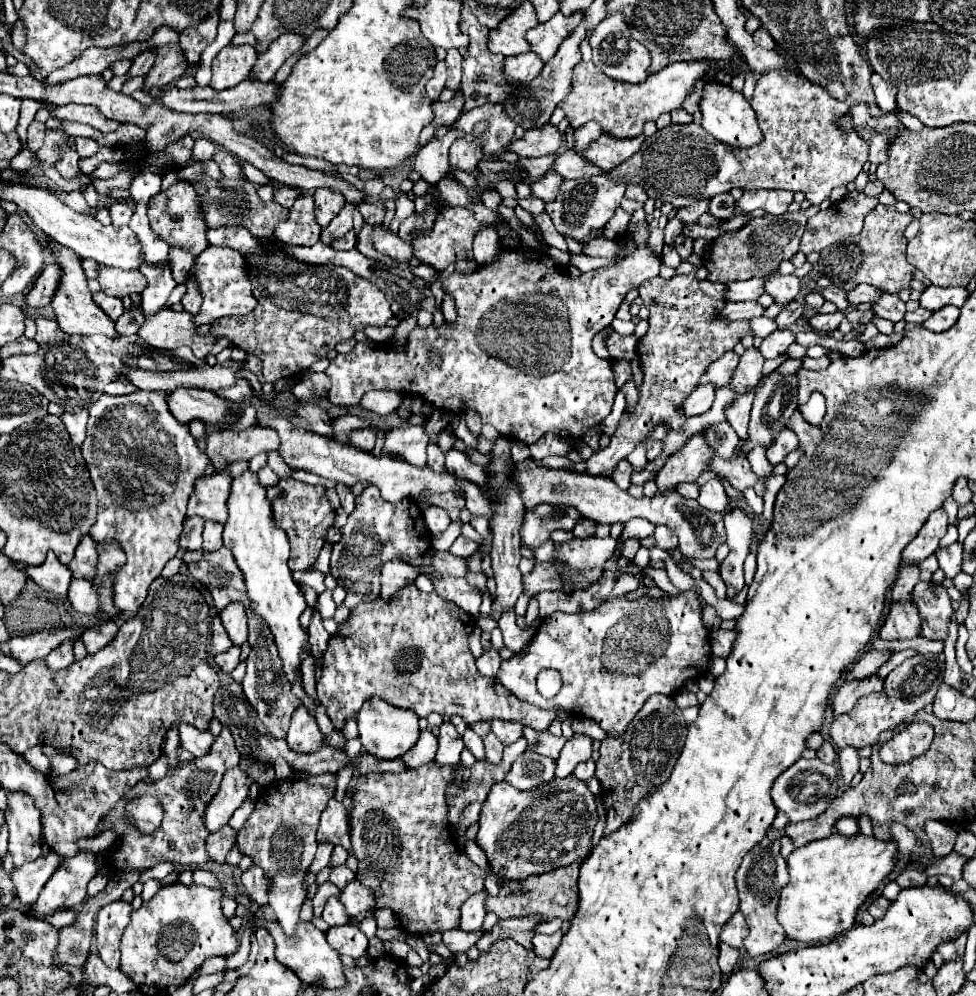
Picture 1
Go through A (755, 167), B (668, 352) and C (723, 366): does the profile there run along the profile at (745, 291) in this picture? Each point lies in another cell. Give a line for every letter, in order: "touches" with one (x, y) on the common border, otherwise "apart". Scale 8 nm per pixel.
A: apart
B: touches (724, 291)
C: apart

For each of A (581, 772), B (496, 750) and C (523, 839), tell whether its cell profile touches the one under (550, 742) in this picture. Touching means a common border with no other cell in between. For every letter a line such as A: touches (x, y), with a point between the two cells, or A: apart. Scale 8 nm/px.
A: apart
B: apart
C: apart

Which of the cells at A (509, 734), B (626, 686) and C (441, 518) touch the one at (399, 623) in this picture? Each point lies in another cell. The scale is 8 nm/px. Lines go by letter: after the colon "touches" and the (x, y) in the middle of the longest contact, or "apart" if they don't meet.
A: touches (508, 720)
B: touches (521, 698)
C: apart

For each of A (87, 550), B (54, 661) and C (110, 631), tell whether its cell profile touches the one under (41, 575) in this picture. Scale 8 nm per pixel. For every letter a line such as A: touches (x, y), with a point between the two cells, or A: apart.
A: touches (70, 570)
B: apart
C: apart

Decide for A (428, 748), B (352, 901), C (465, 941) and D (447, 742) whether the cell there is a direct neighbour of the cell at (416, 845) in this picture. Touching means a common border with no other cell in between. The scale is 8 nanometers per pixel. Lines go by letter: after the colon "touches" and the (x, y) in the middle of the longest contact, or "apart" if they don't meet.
A: touches (421, 766)
B: touches (367, 889)
C: touches (450, 929)
D: touches (445, 764)

